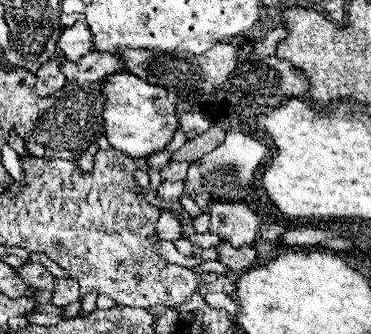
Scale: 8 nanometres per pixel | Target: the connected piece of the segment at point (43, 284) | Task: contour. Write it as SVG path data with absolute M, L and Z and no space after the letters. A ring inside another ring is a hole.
M27 262L25 266L21 266L21 268L17 270L17 274L19 274L27 284L31 284L33 288L43 288L43 290L49 290L49 292L53 292L53 288L55 288L55 276L53 276L43 264Z

